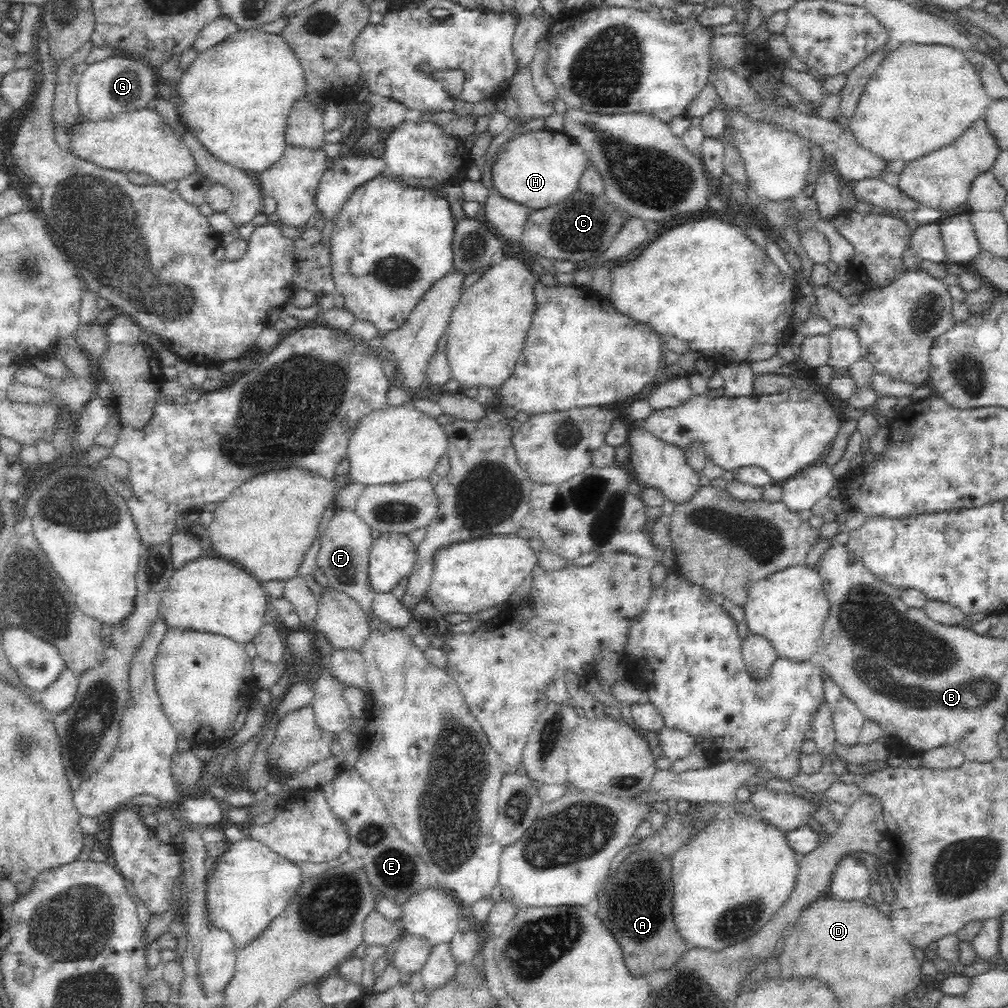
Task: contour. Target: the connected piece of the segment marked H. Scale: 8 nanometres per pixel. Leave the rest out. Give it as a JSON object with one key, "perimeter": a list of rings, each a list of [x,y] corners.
{"perimeter":[[[526,130],[502,146],[490,172],[496,192],[533,209],[543,209],[569,197],[577,188],[580,175],[588,164],[586,153],[574,137],[561,131]]]}

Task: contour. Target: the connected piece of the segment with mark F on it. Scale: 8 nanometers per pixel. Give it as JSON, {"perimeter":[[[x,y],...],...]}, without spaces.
{"perimeter":[[[334,508],[334,510],[334,516],[322,533],[323,540],[316,564],[328,579],[328,584],[346,592],[348,597],[354,598],[358,605],[366,610],[373,604],[377,593],[372,589],[368,576],[369,554],[373,544],[371,527],[360,518],[355,508]]]}

